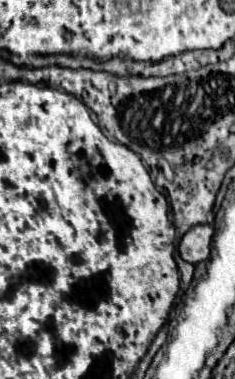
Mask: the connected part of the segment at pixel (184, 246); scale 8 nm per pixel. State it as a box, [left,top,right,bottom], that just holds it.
[178,225,214,265]

